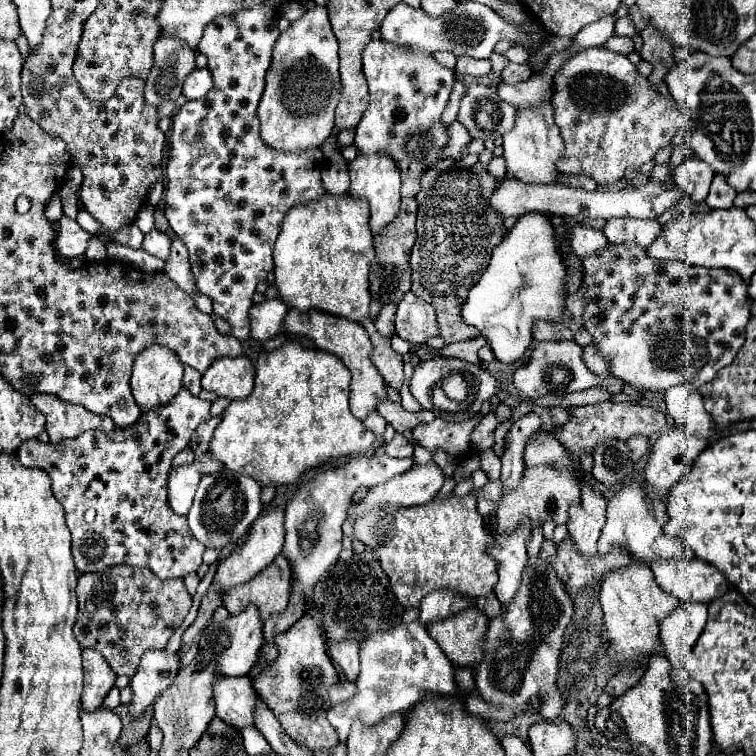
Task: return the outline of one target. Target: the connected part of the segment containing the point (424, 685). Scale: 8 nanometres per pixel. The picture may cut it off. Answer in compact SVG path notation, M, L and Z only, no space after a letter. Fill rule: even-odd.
M414 620L372 634L360 644L360 674L356 678L356 688L358 692L348 702L340 702L328 710L328 720L336 728L340 742L346 742L354 718L360 718L364 724L376 724L394 712L410 710L422 692L454 694L456 684L450 660L428 636L424 624Z

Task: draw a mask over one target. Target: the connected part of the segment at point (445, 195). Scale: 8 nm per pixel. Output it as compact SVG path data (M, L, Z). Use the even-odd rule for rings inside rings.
M456 168L456 170L440 172L436 176L436 182L430 188L426 188L426 190L422 188L416 194L416 200L418 200L418 222L416 222L418 238L416 238L416 244L414 244L412 254L410 254L412 292L418 298L422 298L424 302L430 302L434 306L436 316L438 316L438 324L440 324L440 338L444 338L446 344L474 340L480 336L480 334L476 334L476 330L472 330L472 326L468 326L464 322L460 310L466 302L470 288L484 274L494 246L498 246L506 236L504 218L500 218L500 214L496 214L496 210L492 210L492 206L488 206L488 198L492 194L492 190L496 190L496 186L502 180L504 178L492 176L488 170L474 172L474 170Z

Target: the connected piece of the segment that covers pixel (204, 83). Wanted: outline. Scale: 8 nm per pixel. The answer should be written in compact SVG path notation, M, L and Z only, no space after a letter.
M206 68L202 70L192 70L192 74L188 74L186 82L184 82L184 90L182 94L188 98L188 100L200 100L208 94L208 90L212 88L212 76Z

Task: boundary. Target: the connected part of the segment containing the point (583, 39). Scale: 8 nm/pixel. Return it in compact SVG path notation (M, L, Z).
M604 16L588 26L584 26L584 30L580 30L580 34L576 34L574 38L574 46L582 46L582 48L592 48L592 46L604 46L604 42L614 36L614 22L616 16Z

